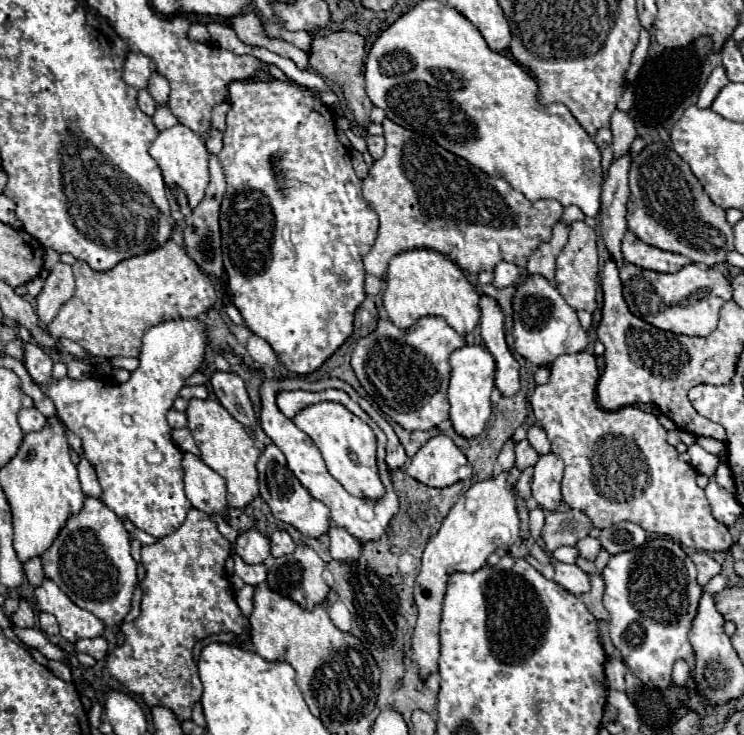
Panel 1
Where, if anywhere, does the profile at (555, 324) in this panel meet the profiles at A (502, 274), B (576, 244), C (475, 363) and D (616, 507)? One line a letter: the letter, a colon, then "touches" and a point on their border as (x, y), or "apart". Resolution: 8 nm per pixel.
A: touches (520, 280)
B: touches (564, 298)
C: apart
D: touches (564, 354)

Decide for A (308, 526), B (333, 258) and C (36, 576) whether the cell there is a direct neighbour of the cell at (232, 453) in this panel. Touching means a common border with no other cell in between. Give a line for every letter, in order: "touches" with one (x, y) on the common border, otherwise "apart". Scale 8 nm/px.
A: touches (258, 474)
B: apart
C: apart

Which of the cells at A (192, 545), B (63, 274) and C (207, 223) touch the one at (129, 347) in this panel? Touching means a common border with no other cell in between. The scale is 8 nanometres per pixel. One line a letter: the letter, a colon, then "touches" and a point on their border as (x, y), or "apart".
A: apart
B: touches (67, 299)
C: touches (195, 263)

